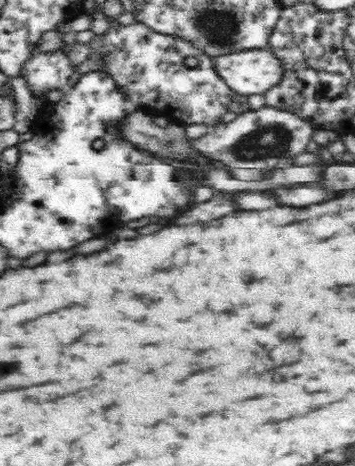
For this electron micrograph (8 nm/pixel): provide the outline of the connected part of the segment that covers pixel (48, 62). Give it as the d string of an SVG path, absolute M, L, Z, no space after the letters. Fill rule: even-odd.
M60 50L44 52L35 56L26 64L26 70L20 76L25 78L29 89L35 94L46 93L51 90L64 91L71 87L71 76L78 71L71 57Z

